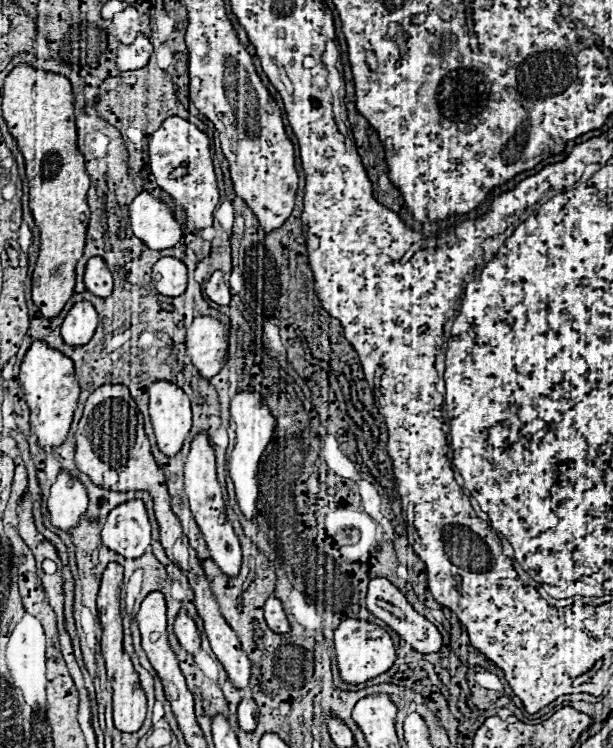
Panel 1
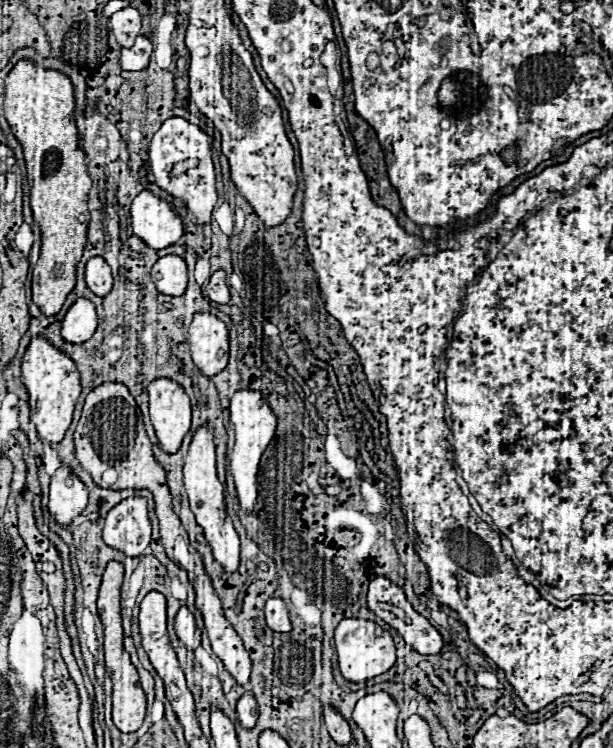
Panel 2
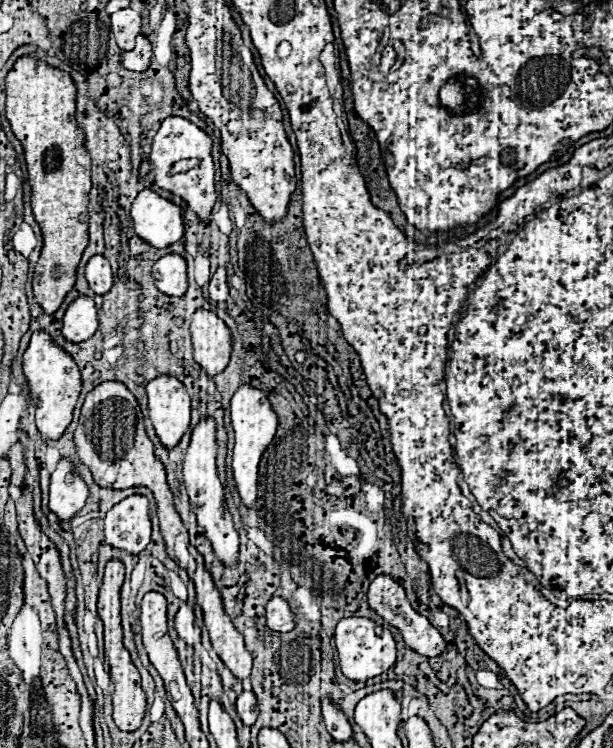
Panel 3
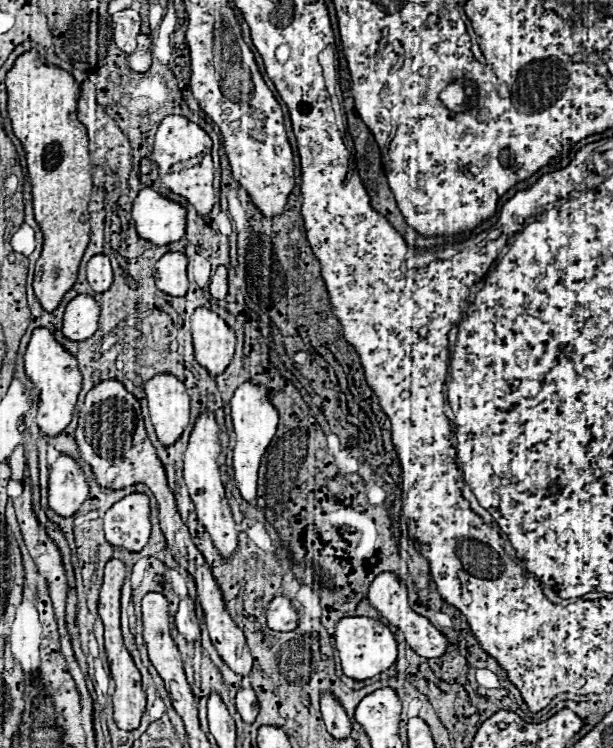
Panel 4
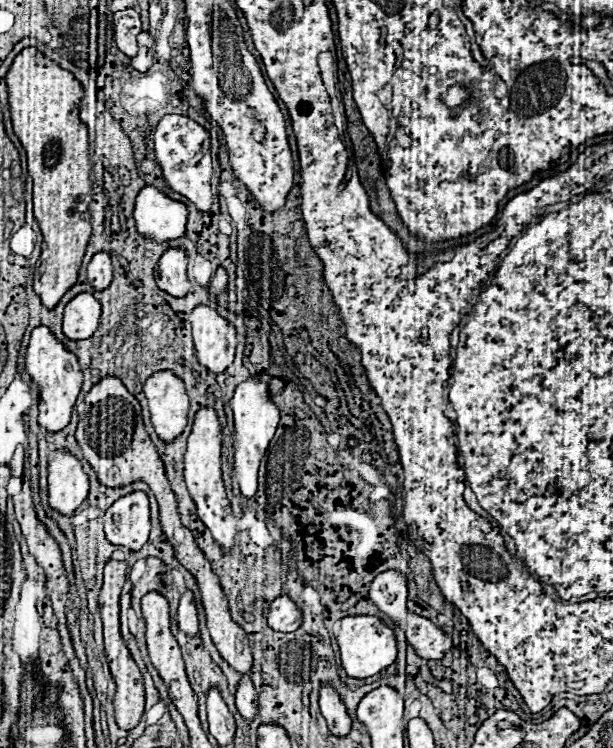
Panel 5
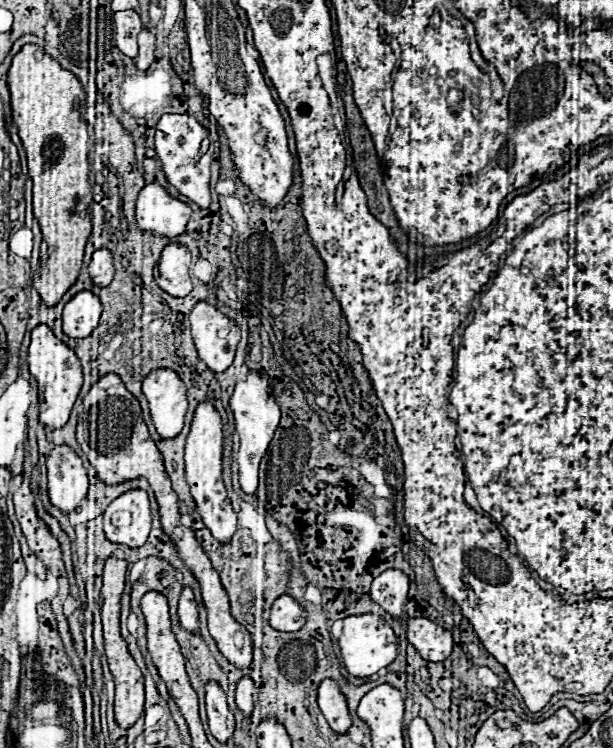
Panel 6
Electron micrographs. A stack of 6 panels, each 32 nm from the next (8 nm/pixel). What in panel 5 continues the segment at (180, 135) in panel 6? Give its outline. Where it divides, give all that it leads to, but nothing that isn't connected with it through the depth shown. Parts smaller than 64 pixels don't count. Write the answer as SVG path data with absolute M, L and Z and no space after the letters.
M166 114L156 126L154 142L156 142L156 160L162 166L164 180L170 188L174 188L178 194L186 196L192 204L196 204L198 210L208 212L212 206L212 160L210 160L210 150L204 150L204 144L210 144L210 134L196 124L192 118L182 116L182 114Z

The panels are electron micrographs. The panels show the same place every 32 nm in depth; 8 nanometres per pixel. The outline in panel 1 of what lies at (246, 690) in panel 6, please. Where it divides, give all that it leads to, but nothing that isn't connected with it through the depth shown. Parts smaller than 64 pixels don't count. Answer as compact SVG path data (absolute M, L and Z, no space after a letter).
M242 698L238 704L238 724L244 732L252 732L252 728L256 728L256 720L258 720L258 706L256 702L250 698Z

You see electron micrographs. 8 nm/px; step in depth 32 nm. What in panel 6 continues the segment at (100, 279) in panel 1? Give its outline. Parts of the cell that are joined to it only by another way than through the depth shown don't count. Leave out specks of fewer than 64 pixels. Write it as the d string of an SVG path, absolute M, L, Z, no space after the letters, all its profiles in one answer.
M100 248L92 254L92 262L88 266L90 278L96 286L108 286L114 278L114 264L112 264L112 254L108 248Z

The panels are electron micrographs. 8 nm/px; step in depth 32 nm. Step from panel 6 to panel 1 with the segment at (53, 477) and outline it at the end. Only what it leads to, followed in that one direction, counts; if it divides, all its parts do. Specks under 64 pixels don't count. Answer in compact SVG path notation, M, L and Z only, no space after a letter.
M60 470L48 498L48 512L52 524L62 530L72 530L78 524L78 518L86 512L86 506L86 488L76 478L72 478L68 470Z

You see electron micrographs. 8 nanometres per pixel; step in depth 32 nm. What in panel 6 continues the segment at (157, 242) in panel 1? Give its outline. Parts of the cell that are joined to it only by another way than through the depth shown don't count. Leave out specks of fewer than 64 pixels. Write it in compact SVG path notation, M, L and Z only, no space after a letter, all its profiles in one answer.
M146 184L140 190L136 204L136 220L140 230L150 230L168 238L176 238L186 232L190 220L190 206L170 196L160 184Z

